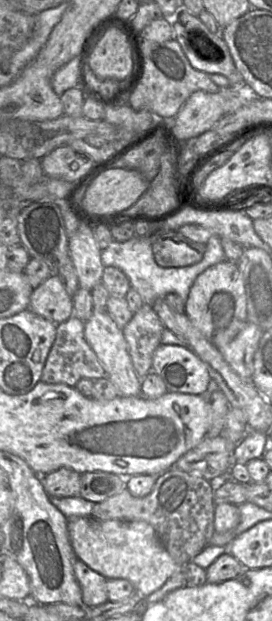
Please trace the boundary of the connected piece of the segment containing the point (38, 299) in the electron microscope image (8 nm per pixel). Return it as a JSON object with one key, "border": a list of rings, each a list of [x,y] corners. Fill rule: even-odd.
{"border":[[[52,274],[33,289],[28,309],[54,324],[60,324],[74,314],[72,297],[66,292],[58,274]]]}

